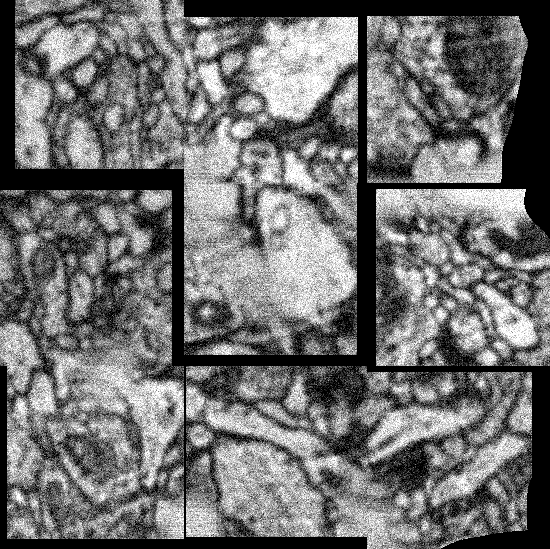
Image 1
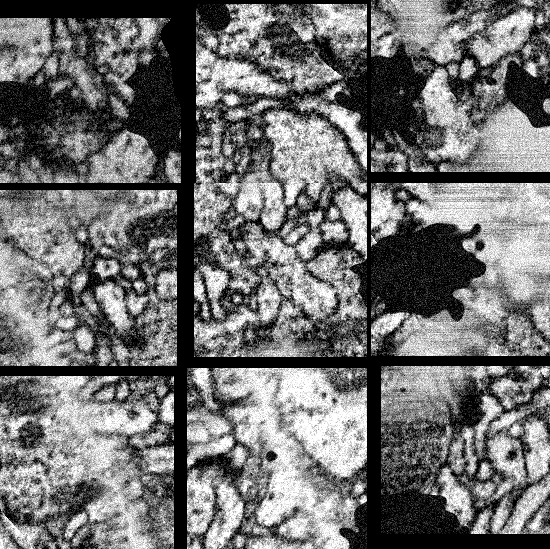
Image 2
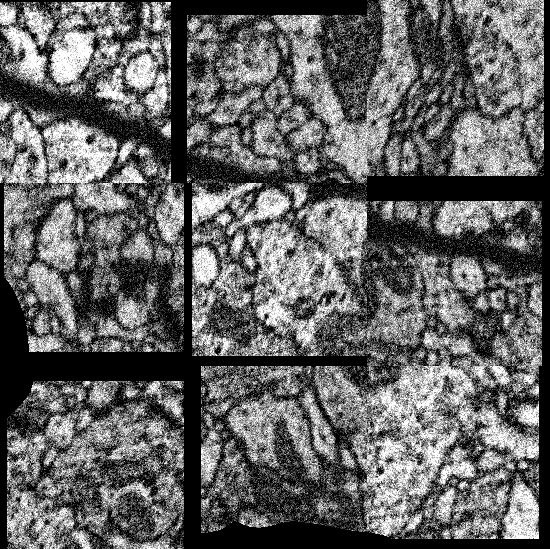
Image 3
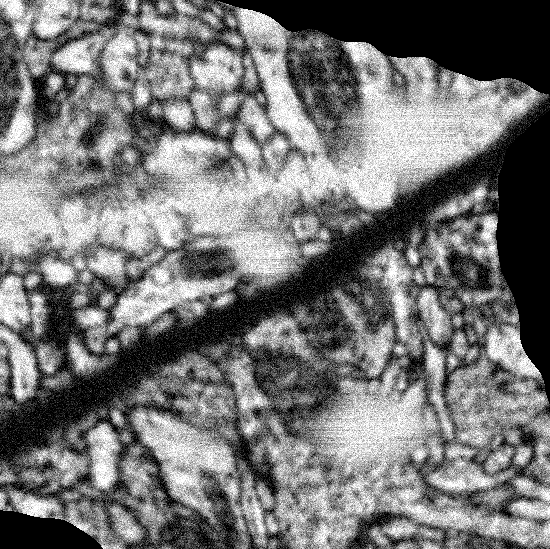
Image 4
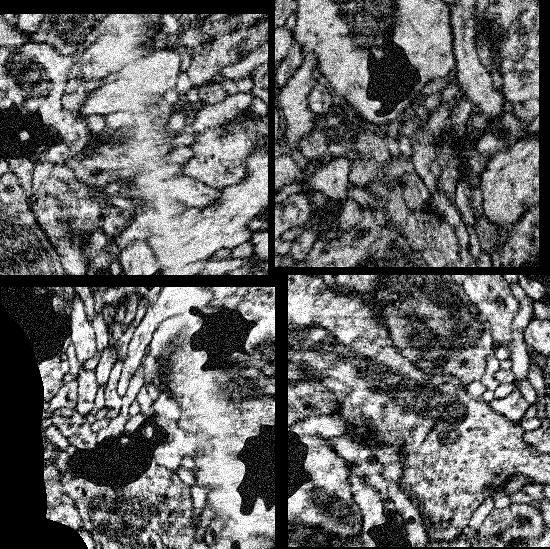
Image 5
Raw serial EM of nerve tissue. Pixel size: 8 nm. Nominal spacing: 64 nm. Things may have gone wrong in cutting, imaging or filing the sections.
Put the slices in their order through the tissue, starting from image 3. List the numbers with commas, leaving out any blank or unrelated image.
3, 4, 5, 2, 1

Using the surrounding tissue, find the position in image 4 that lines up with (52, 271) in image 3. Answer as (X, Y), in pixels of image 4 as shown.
(1, 318)

